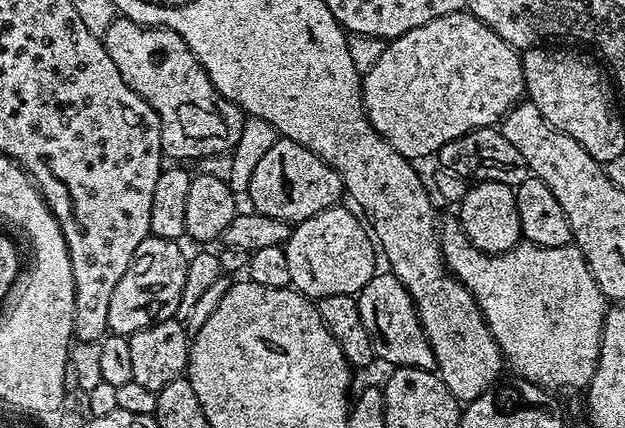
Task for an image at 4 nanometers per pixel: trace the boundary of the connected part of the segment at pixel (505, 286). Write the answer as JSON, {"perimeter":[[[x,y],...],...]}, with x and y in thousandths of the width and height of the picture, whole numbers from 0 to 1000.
{"perimeter":[[[730,512],[704,526],[706,598],[712,624],[760,696],[806,848],[827,867],[826,876],[874,911],[885,907],[941,909],[962,825],[962,783],[971,727],[971,703],[958,678],[939,612],[923,572],[862,575],[835,565],[810,589],[770,589],[744,554]]]}

